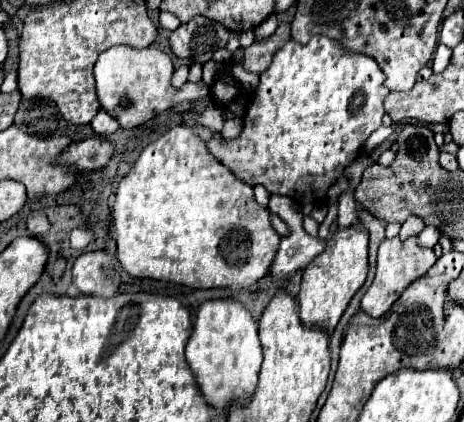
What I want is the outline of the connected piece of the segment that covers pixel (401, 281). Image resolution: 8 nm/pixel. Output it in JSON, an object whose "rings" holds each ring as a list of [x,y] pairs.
{"rings":[[[412,235],[408,237],[406,241],[402,241],[400,237],[394,237],[394,239],[384,239],[378,247],[378,267],[376,267],[376,277],[372,281],[372,285],[368,287],[368,291],[364,293],[362,297],[362,311],[372,315],[372,317],[380,317],[384,315],[392,303],[402,295],[402,291],[414,283],[418,277],[422,277],[430,267],[432,263],[436,261],[436,255],[430,247],[422,247],[418,245],[418,235]]]}

